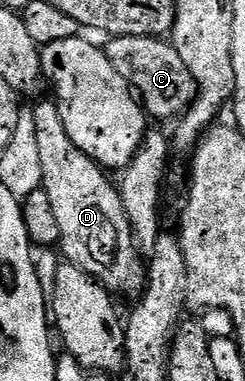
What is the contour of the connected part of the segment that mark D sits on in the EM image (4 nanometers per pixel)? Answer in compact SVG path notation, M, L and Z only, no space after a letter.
M56 101L40 102L32 107L32 112L39 143L39 160L43 163L41 189L47 192L51 205L55 207L61 237L59 250L64 261L85 270L110 292L140 295L147 282L147 266L140 258L142 255L133 237L120 189L114 183L112 186L110 175L92 162L73 143L71 136L67 136Z

